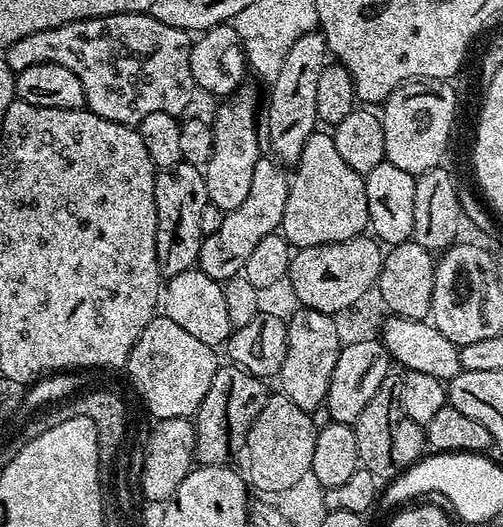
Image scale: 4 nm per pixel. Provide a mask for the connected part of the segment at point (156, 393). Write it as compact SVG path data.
M157 315L148 323L148 329L130 350L126 373L137 394L144 399L153 421L195 417L202 406L202 398L206 398L206 390L210 390L210 382L214 382L218 367L216 352L213 345L198 342L198 338L170 322L166 315Z

